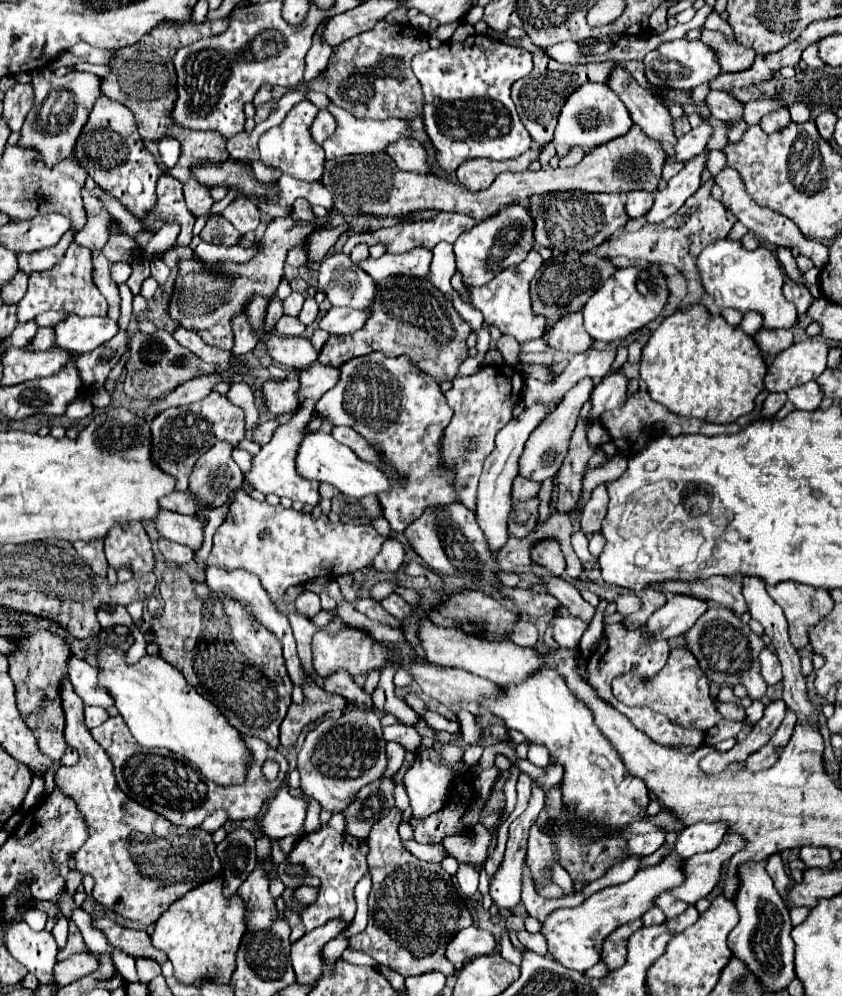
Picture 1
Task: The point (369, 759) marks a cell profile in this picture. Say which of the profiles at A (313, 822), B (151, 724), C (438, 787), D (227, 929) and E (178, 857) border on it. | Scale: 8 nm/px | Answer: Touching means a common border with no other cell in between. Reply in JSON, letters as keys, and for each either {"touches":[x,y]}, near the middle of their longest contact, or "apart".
{"A":{"touches":[315,801]},"B":"apart","C":"apart","D":"apart","E":"apart"}

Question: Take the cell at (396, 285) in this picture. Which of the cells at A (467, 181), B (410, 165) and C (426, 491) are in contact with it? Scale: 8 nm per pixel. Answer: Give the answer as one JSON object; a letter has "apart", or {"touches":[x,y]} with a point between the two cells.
{"A":"apart","B":"apart","C":{"touches":[394,356]}}

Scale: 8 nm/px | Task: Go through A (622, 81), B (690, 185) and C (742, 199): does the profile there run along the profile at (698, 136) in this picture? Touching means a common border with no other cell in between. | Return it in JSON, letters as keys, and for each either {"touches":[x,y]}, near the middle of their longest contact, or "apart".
{"A":{"touches":[674,149]},"B":{"touches":[695,156]},"C":"apart"}

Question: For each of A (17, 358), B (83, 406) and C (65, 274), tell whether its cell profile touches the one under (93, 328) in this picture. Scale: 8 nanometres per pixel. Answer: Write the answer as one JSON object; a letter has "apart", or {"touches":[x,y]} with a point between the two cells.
{"A":{"touches":[66,350]},"B":"apart","C":{"touches":[88,316]}}

